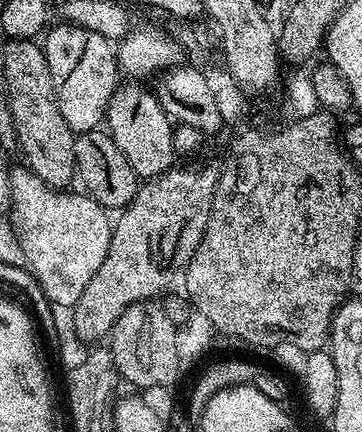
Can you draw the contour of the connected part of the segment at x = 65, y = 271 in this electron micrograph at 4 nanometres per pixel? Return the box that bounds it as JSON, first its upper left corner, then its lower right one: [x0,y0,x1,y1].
[16,167,113,309]

